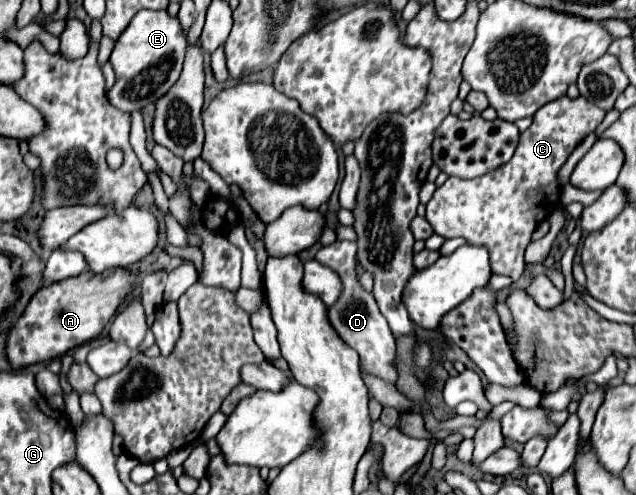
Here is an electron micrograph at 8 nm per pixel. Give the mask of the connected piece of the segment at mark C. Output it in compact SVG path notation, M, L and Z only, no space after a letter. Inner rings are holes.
M560 96L544 104L534 114L532 126L520 134L512 160L478 178L462 180L450 176L426 204L426 220L442 238L460 236L468 244L488 246L494 274L504 274L517 281L525 270L524 253L532 233L560 204L558 170L576 146L596 130L604 116L606 110L584 96L574 100ZM482 226L486 226L486 236L480 238Z

